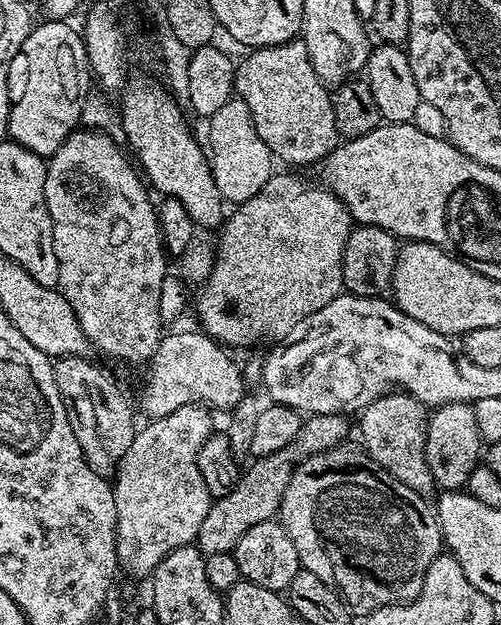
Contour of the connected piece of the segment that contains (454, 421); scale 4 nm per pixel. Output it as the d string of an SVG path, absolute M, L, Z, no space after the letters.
M446 403L430 412L427 421L427 460L436 484L443 491L466 488L469 473L480 466L485 455L485 440L475 420L475 409L470 403Z

